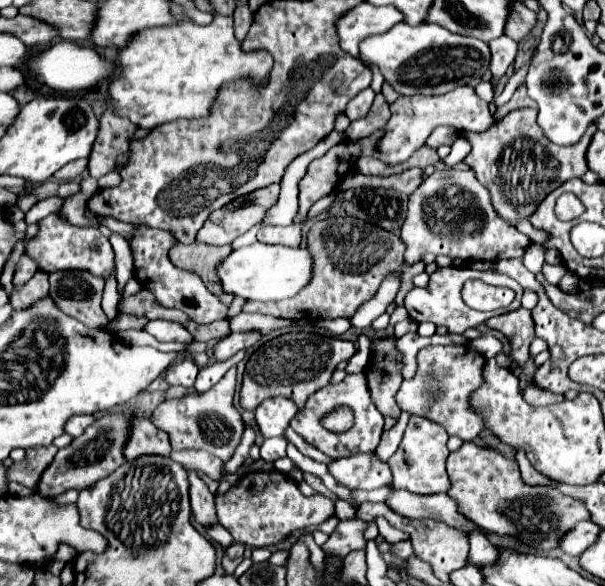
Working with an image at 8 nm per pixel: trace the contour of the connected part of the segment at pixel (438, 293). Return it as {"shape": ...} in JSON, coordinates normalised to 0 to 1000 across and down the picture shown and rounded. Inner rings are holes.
{"shape":[[[739,456],[739,459],[726,459],[722,466],[712,469],[712,480],[702,493],[679,493],[679,500],[673,500],[669,507],[669,527],[676,534],[676,541],[689,551],[696,548],[712,548],[719,555],[736,555],[745,568],[765,568],[779,558],[788,558],[795,551],[802,551],[808,541],[823,539],[831,534],[848,531],[861,524],[861,510],[864,503],[864,493],[858,490],[858,483],[851,476],[845,476],[838,469],[821,469],[818,462],[788,462],[779,459],[779,456]],[[772,476],[797,476],[802,483],[815,488],[840,490],[851,497],[851,514],[836,527],[821,527],[817,532],[795,532],[772,524],[762,510],[762,490]]]}

